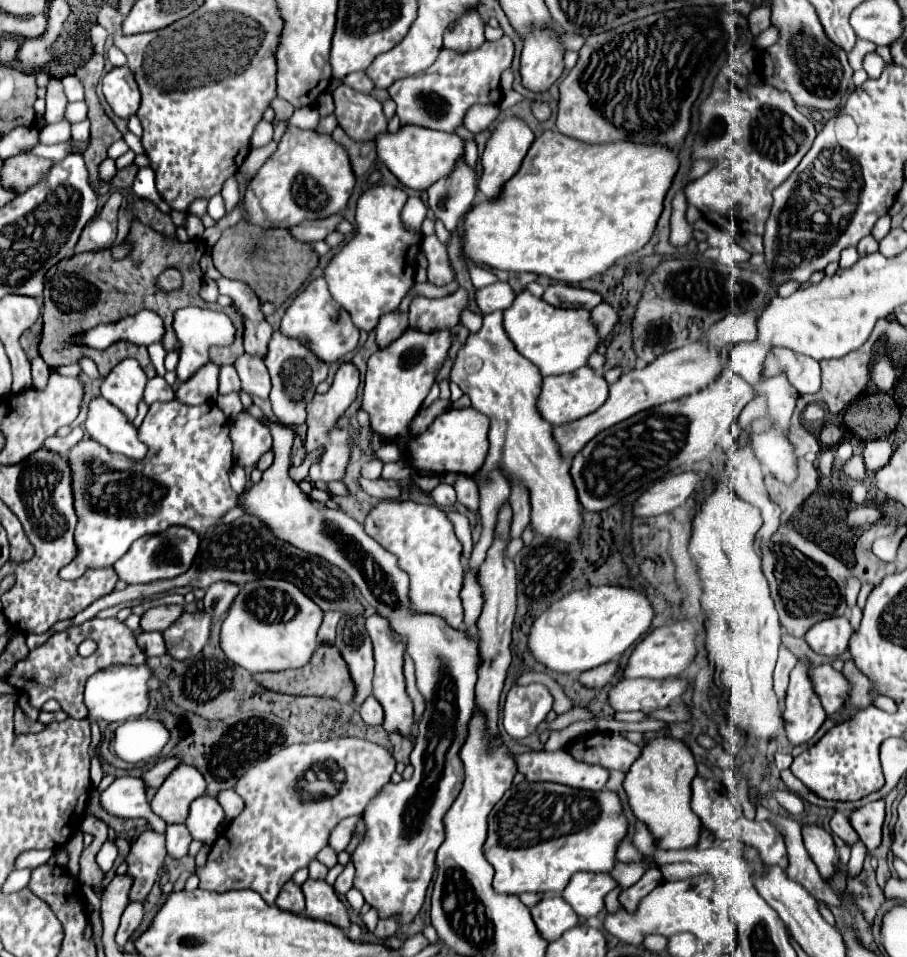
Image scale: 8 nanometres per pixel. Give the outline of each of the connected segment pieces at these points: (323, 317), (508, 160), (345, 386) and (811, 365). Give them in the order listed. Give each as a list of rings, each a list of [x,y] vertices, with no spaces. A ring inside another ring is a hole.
[[[324,278],[312,280],[308,288],[292,302],[292,306],[286,310],[280,322],[280,332],[286,338],[294,338],[304,346],[308,346],[308,350],[312,350],[326,364],[338,362],[348,352],[354,352],[360,340],[360,332],[356,330],[356,324],[352,322],[350,314],[336,300],[332,300]]]
[[[506,118],[498,124],[498,128],[492,132],[488,144],[486,144],[486,150],[480,158],[480,164],[482,164],[482,178],[478,182],[478,188],[480,192],[484,194],[486,200],[496,200],[504,188],[504,184],[520,170],[520,164],[530,148],[534,140],[534,134],[532,130],[520,120],[520,118]]]
[[[342,364],[334,376],[334,384],[326,394],[318,394],[310,404],[308,404],[308,434],[306,434],[306,454],[312,454],[314,450],[322,448],[322,456],[316,464],[310,466],[310,480],[342,480],[346,476],[346,468],[350,462],[350,454],[352,454],[352,442],[350,442],[350,434],[346,430],[340,430],[338,420],[342,418],[342,414],[348,410],[348,406],[356,400],[358,394],[358,386],[360,386],[360,372],[354,364]]]
[[[778,348],[766,360],[766,374],[776,374],[784,370],[788,380],[800,394],[820,390],[820,364],[808,356],[794,354],[790,350]]]

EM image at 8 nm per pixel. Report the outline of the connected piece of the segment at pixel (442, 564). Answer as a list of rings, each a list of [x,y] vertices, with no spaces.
[[[384,500],[384,502],[380,502],[380,504],[368,514],[366,524],[364,524],[364,530],[366,530],[378,544],[382,544],[388,552],[392,552],[394,556],[398,556],[400,568],[402,568],[404,572],[410,574],[410,600],[412,600],[412,608],[414,608],[416,612],[438,614],[438,616],[444,618],[452,628],[460,628],[460,626],[462,626],[462,602],[460,602],[460,590],[462,590],[462,582],[464,582],[464,566],[462,566],[462,562],[460,562],[460,558],[462,558],[462,544],[460,544],[460,540],[456,538],[456,534],[454,534],[454,524],[448,520],[446,512],[440,510],[440,508],[434,506],[434,504],[418,504],[418,502],[412,502],[412,500]]]

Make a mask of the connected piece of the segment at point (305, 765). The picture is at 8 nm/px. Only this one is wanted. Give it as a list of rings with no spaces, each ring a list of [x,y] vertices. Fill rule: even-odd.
[[[354,736],[294,744],[252,766],[236,784],[236,792],[244,798],[246,808],[216,840],[206,866],[196,868],[200,888],[210,892],[250,888],[268,904],[274,904],[278,892],[292,874],[306,868],[308,862],[316,860],[316,854],[328,846],[328,834],[336,828],[336,824],[366,810],[368,802],[372,802],[372,798],[376,798],[376,794],[380,794],[380,790],[390,782],[394,768],[396,760],[384,746]],[[328,760],[334,760],[344,772],[344,782],[332,796],[304,800],[296,790],[298,780],[302,780],[316,764],[324,764]]]

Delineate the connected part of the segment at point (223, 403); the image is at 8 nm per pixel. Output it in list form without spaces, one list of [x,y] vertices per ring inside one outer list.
[[[228,394],[228,396],[218,396],[216,404],[222,408],[222,412],[226,414],[226,418],[236,418],[242,412],[242,402],[238,398],[238,394]]]

